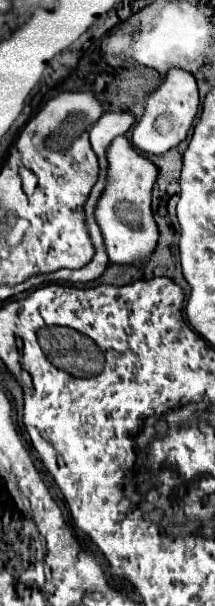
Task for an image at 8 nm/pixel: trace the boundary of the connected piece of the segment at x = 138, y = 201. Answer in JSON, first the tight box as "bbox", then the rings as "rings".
{"bbox":[95,136,157,266],"rings":[[[117,136],[107,148],[107,184],[95,206],[95,220],[105,238],[105,250],[113,264],[141,266],[157,244],[157,224],[151,214],[151,190],[157,168],[141,156],[125,136]]]}

